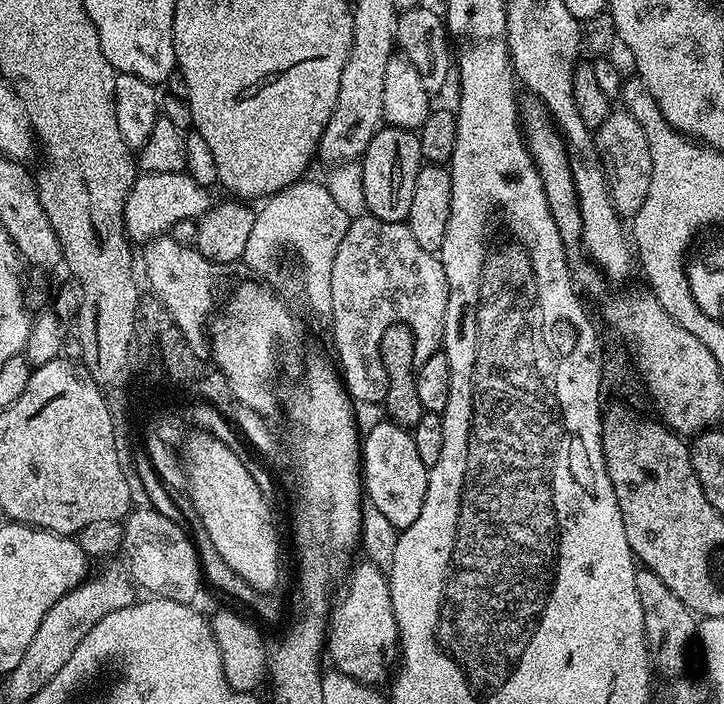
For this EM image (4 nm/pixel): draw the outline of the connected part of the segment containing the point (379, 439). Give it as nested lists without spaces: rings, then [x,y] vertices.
[[[380,418],[369,432],[362,436],[362,484],[370,495],[370,503],[382,510],[383,516],[398,530],[414,526],[418,514],[422,514],[422,506],[426,502],[428,489],[428,469],[418,454],[418,446],[414,446],[411,431],[398,426],[393,420]]]

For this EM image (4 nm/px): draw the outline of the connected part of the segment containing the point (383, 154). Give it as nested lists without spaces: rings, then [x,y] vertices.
[[[381,127],[374,138],[370,138],[370,146],[366,146],[359,161],[362,190],[366,193],[367,215],[382,222],[405,223],[410,214],[410,201],[414,198],[414,182],[418,182],[418,174],[424,163],[420,138],[413,129]]]

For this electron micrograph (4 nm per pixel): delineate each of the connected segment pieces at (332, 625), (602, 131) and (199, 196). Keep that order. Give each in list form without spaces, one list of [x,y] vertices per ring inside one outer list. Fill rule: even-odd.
[[[365,558],[360,562],[353,566],[340,601],[331,605],[330,621],[326,626],[326,652],[336,663],[333,664],[335,671],[369,686],[387,685],[398,660],[400,631],[390,602],[385,569]]]
[[[609,111],[606,122],[595,129],[594,143],[598,159],[604,166],[604,175],[608,178],[608,193],[614,210],[621,218],[636,216],[650,190],[650,146],[646,146],[646,134],[642,134],[642,126],[638,126],[628,112]]]
[[[187,171],[174,174],[154,174],[145,172],[137,175],[134,186],[126,198],[124,222],[129,241],[133,245],[143,246],[149,240],[171,233],[176,222],[187,220],[199,221],[200,217],[212,207],[213,193],[207,188],[200,188]]]

